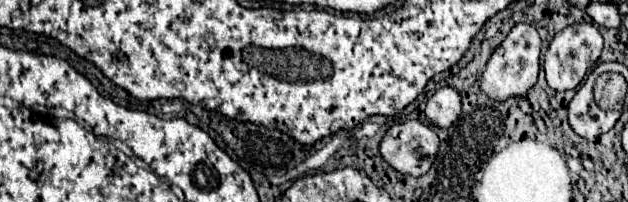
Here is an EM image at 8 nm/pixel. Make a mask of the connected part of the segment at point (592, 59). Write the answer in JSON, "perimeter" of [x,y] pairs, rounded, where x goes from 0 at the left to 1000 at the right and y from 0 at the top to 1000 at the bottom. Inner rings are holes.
{"perimeter":[[[911,119],[889,158],[869,257],[866,297],[866,347],[869,347],[869,396],[873,426],[882,446],[914,446],[933,376],[933,356],[952,307],[955,257],[959,257],[959,168],[946,119]]]}

